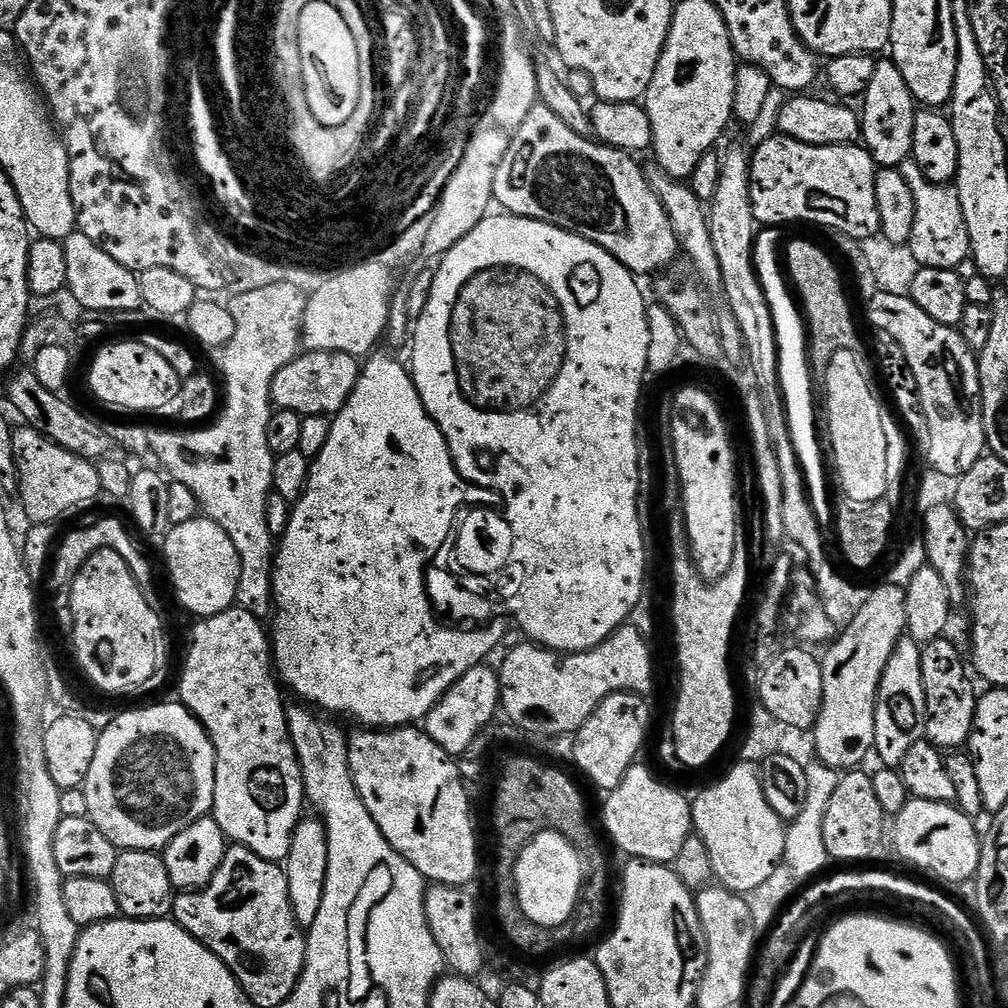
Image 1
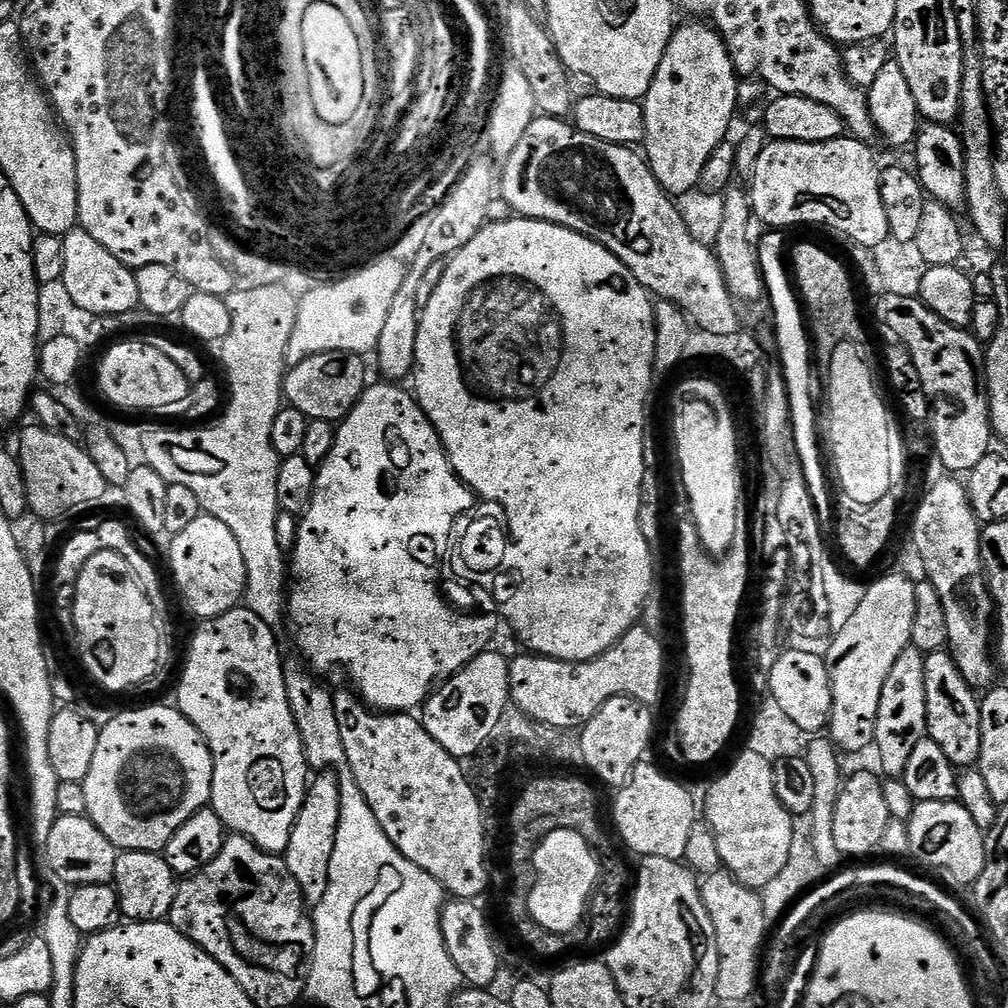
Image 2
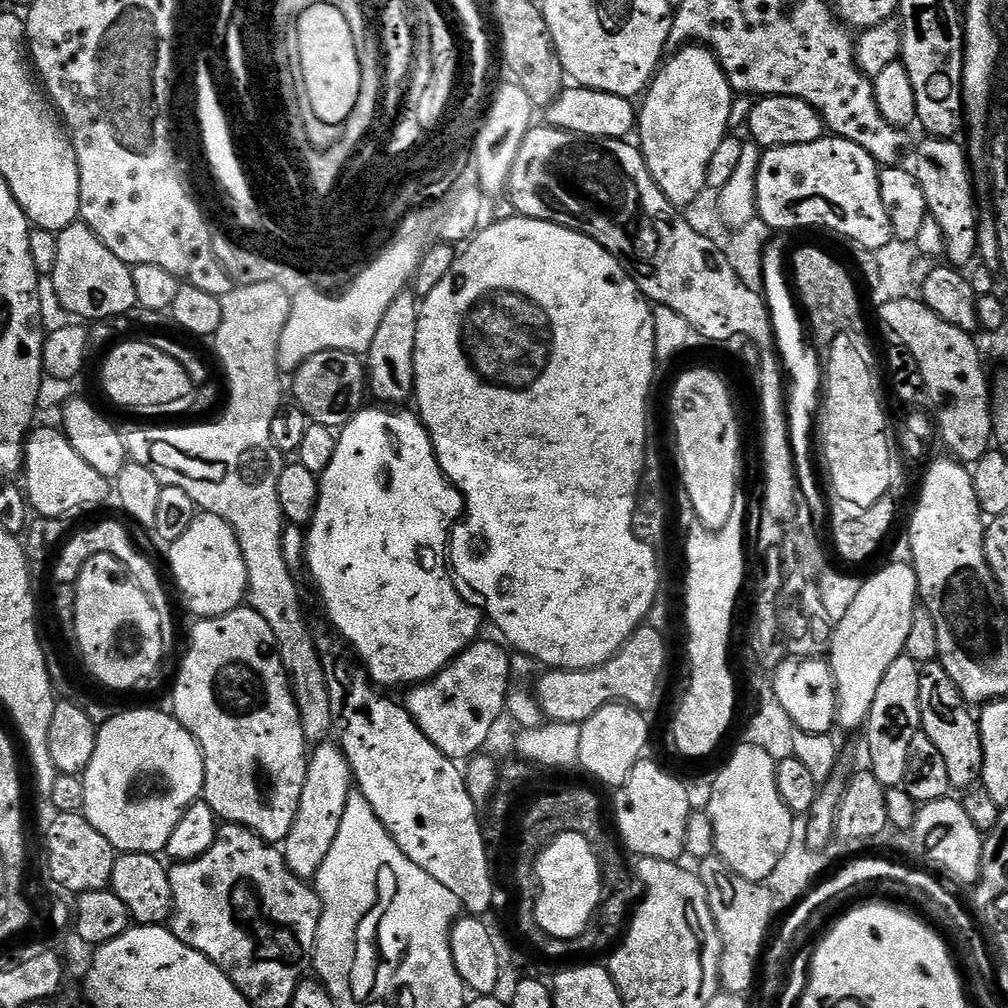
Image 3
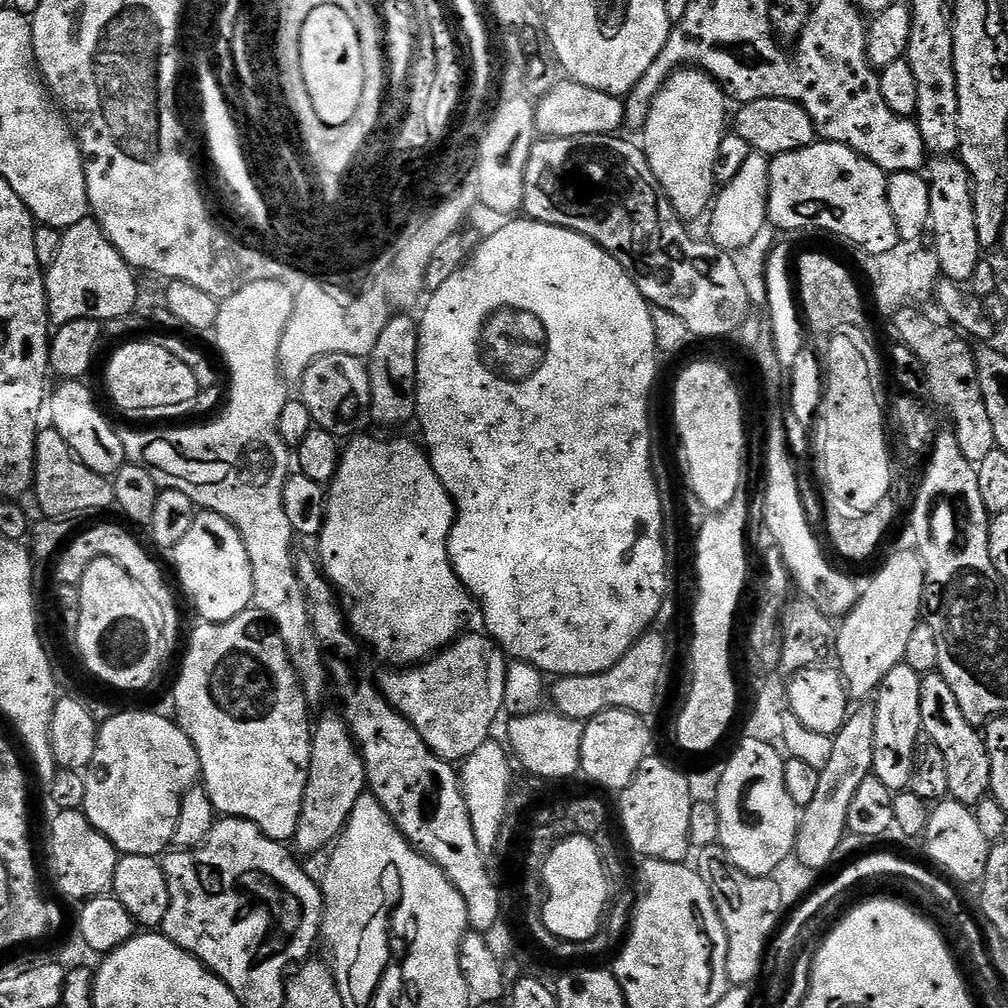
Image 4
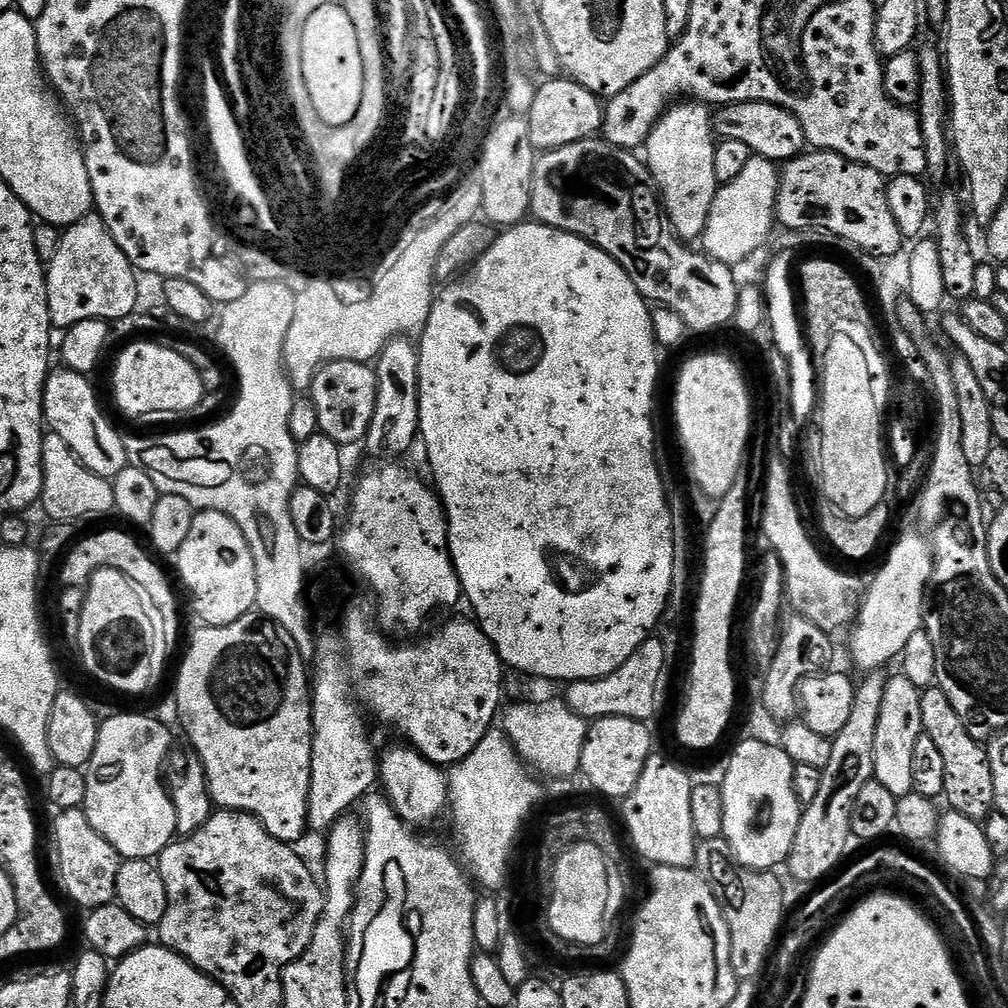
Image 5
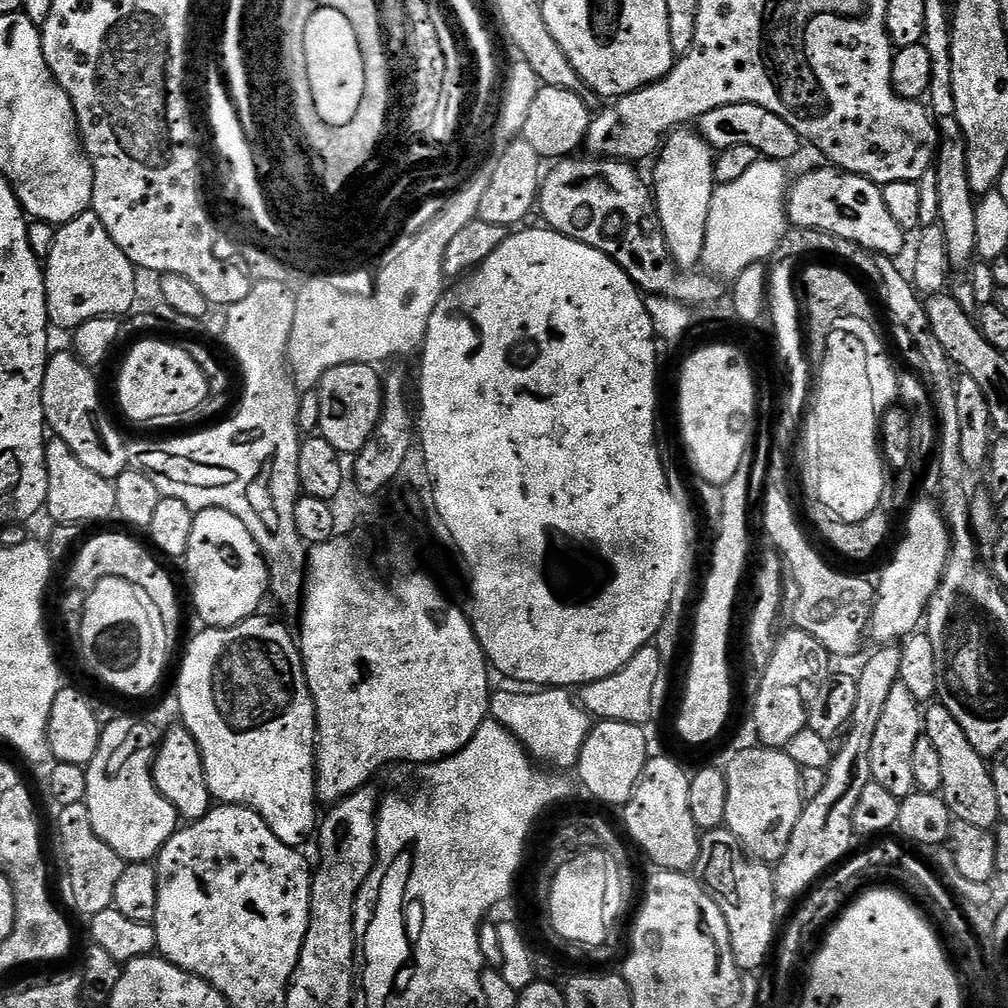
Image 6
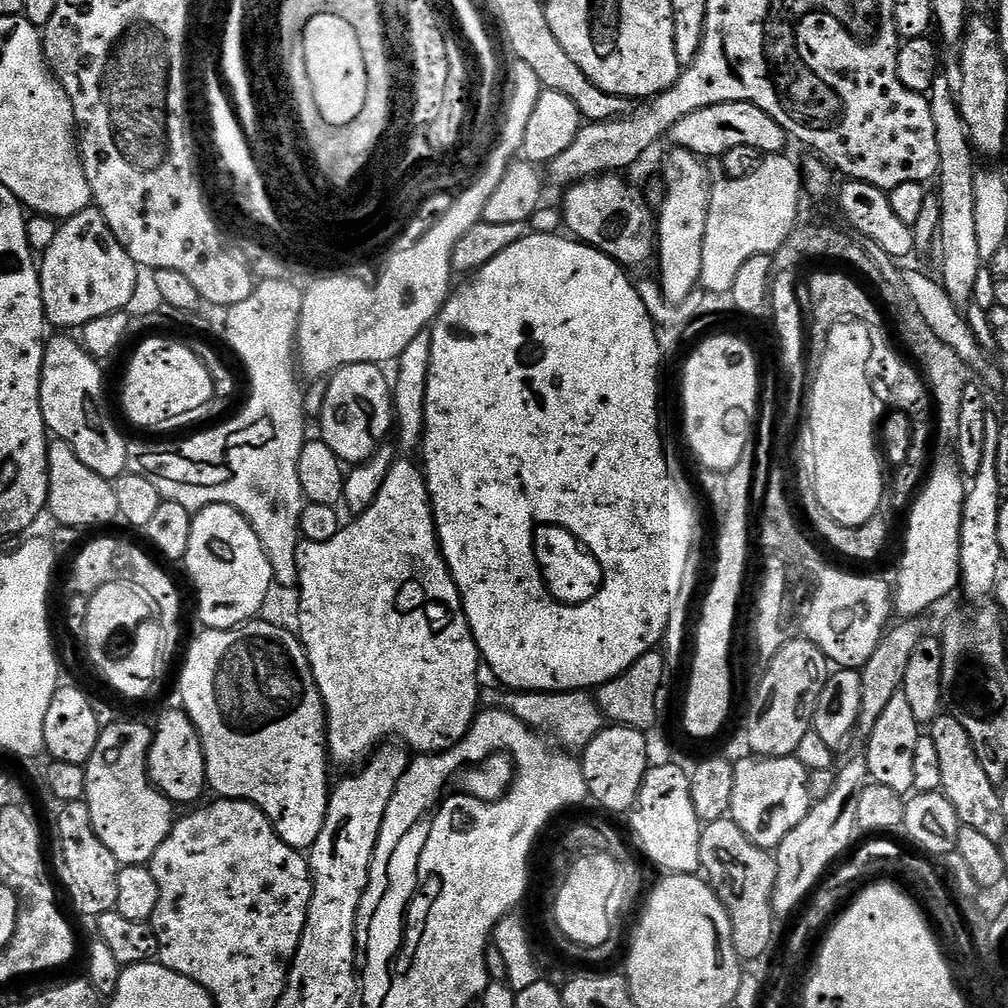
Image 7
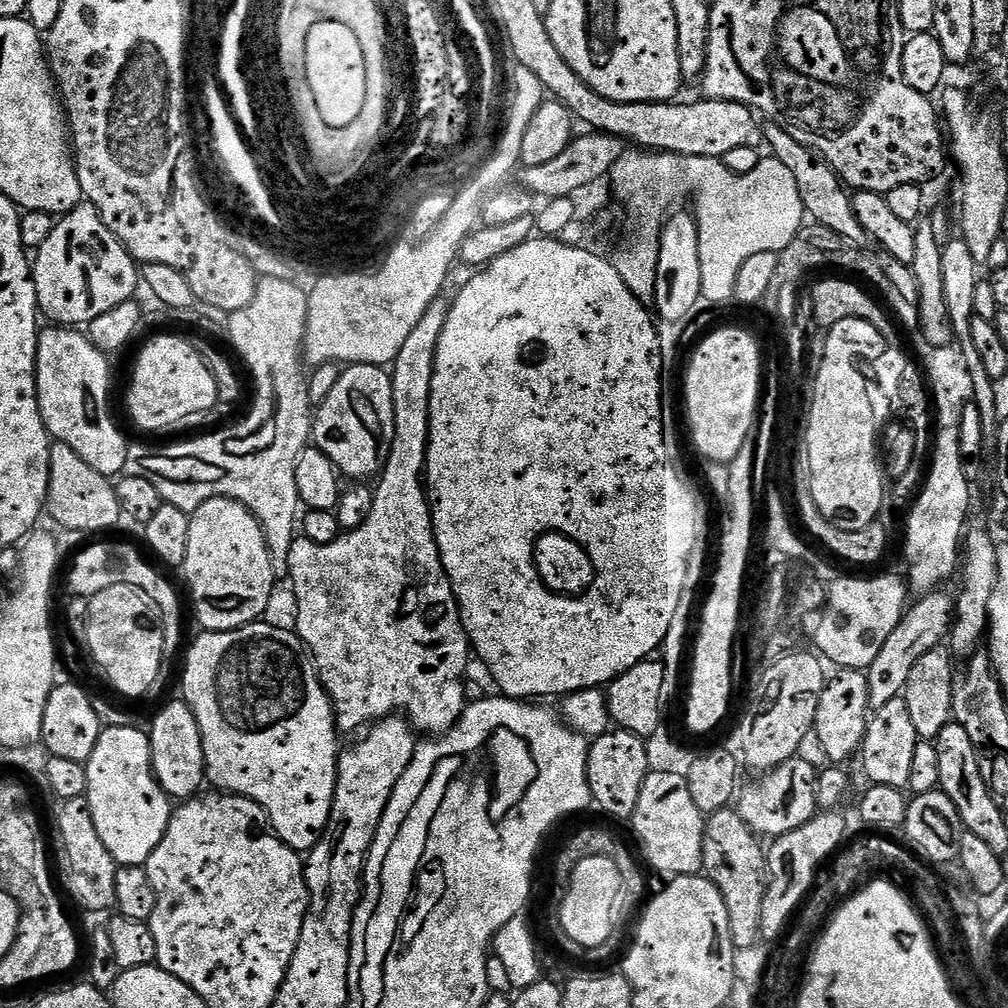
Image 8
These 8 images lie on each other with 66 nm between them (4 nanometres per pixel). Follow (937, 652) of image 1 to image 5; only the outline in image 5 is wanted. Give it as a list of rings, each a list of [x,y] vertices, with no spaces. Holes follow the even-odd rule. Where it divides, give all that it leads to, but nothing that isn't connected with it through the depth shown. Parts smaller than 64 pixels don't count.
[[[933,686],[923,689],[920,701],[924,735],[934,741],[934,746],[938,746],[942,754],[942,763],[946,766],[943,799],[948,800],[947,807],[971,820],[986,821],[993,813],[996,802],[994,774],[990,772],[987,747],[969,734],[962,718],[958,718],[958,713],[954,711],[954,706],[950,706],[950,698],[946,698],[946,694],[942,694],[940,688]]]

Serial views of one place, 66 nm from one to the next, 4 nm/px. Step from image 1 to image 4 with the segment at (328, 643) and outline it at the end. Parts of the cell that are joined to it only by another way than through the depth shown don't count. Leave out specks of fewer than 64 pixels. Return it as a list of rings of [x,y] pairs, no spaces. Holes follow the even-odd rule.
[[[360,434],[351,441],[352,444],[343,449],[340,465],[327,489],[328,509],[326,510],[326,522],[322,526],[318,537],[320,552],[318,550],[318,563],[324,576],[331,581],[341,593],[352,599],[352,612],[350,610],[350,628],[353,633],[365,645],[376,651],[380,660],[385,660],[388,666],[419,666],[425,660],[432,659],[438,652],[449,648],[452,643],[465,635],[468,624],[468,615],[474,609],[474,597],[465,588],[464,583],[458,578],[458,574],[452,568],[452,561],[448,559],[448,539],[452,533],[452,523],[456,520],[456,503],[452,501],[452,495],[442,486],[438,474],[434,470],[432,461],[428,459],[427,451],[419,443],[412,440],[379,440],[376,436],[364,436]]]

